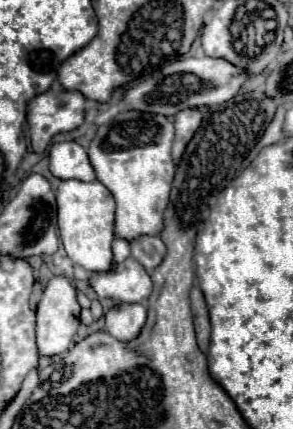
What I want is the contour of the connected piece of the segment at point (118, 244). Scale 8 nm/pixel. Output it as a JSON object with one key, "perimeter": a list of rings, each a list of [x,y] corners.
{"perimeter":[[[123,238],[113,240],[113,262],[123,262],[129,256],[129,242]]]}

